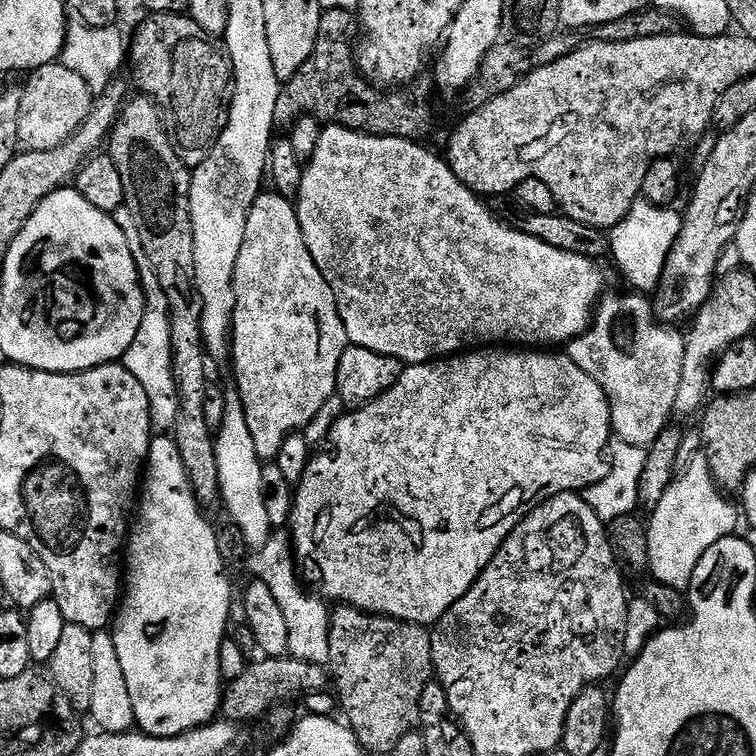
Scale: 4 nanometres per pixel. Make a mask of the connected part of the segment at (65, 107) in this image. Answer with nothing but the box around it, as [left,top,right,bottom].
[18,62,94,152]

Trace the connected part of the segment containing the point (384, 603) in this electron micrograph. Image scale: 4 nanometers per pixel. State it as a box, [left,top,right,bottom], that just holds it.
[290,346,612,626]

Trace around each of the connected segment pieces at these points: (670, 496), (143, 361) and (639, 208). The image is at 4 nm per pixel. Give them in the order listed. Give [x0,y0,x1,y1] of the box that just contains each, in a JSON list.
[[647,454,738,589],[122,262,178,434],[610,198,682,294]]

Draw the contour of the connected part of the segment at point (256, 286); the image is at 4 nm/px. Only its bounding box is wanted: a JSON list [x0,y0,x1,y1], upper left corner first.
[230,190,350,462]

